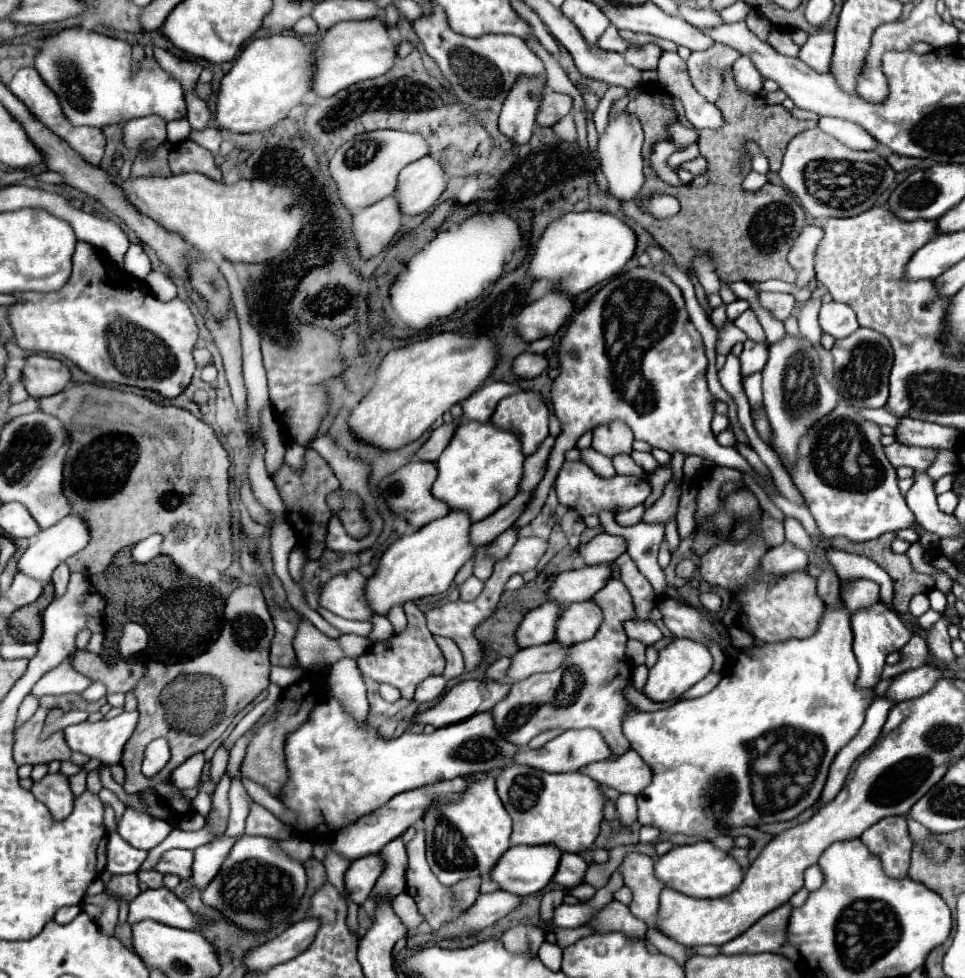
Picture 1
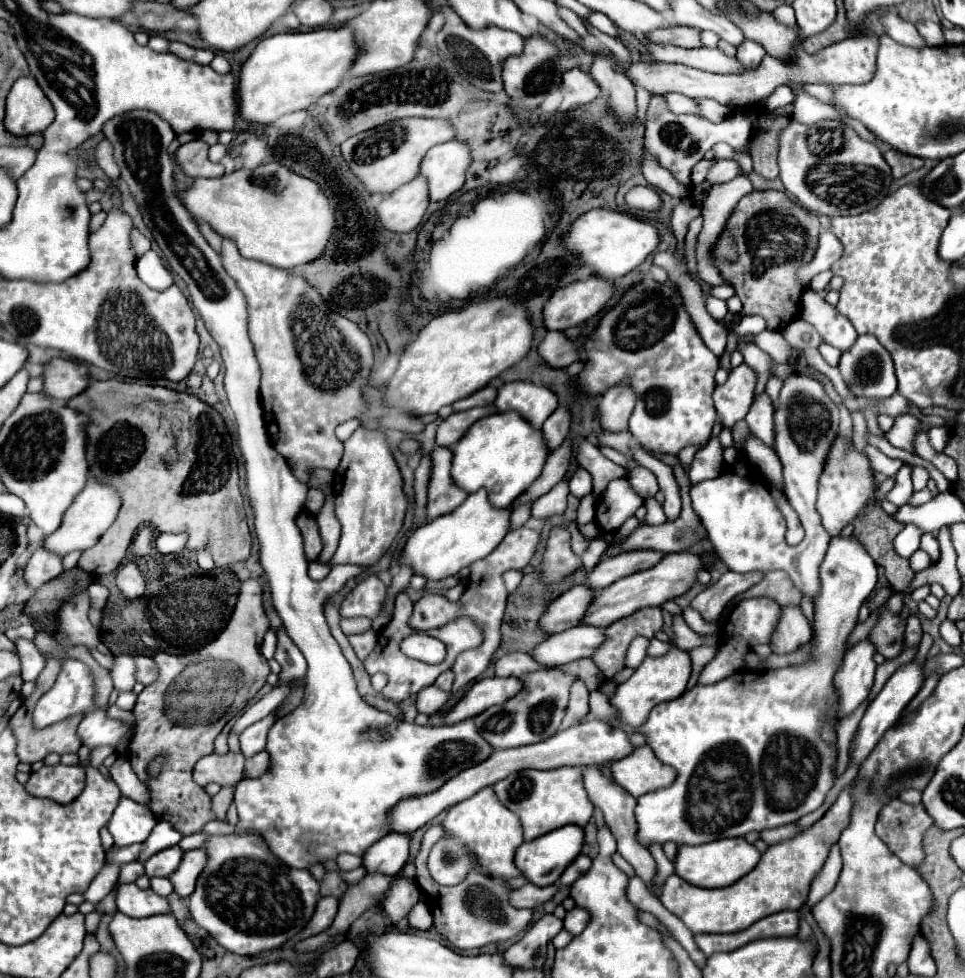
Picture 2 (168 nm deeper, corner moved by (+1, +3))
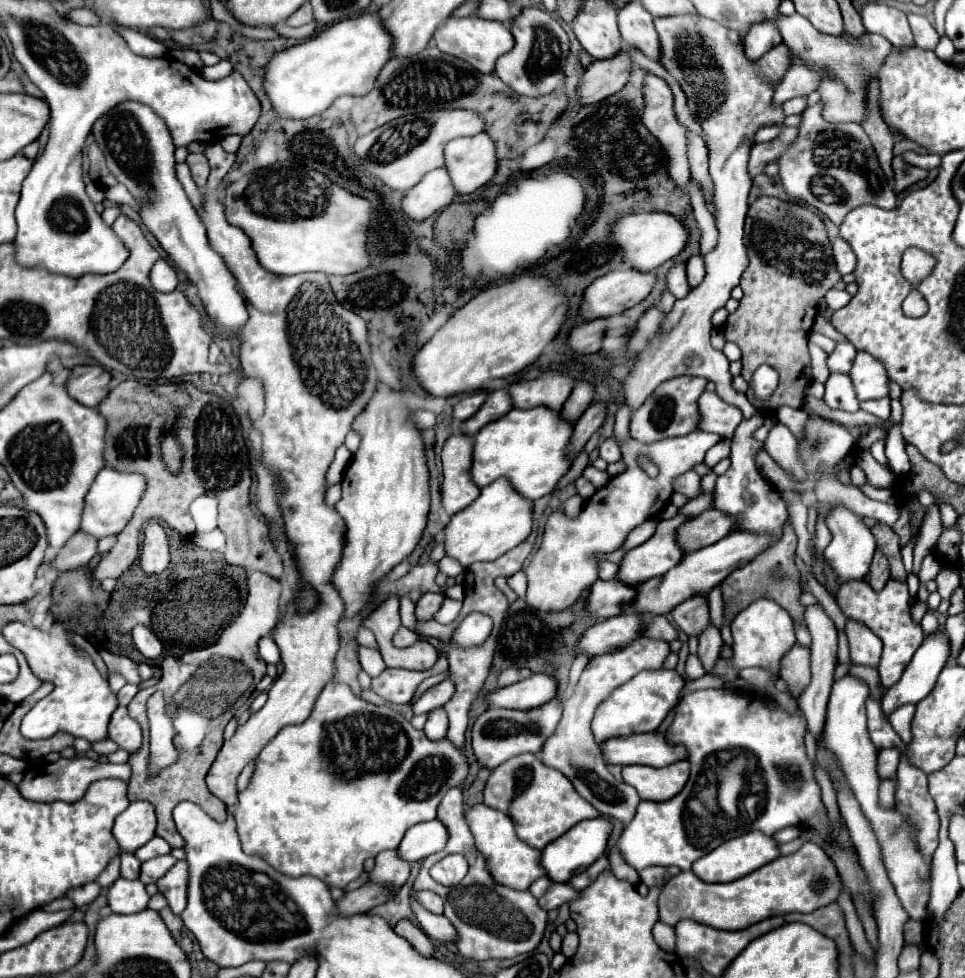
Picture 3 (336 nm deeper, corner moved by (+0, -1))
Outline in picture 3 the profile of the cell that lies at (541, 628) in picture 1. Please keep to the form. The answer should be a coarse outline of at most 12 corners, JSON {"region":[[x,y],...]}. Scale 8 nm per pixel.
{"region":[[598,579],[584,603],[594,619],[620,615],[634,587]]}

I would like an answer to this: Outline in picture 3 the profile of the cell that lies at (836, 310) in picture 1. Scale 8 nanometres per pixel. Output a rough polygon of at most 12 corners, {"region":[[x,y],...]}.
{"region":[[836,341],[828,357],[830,371],[848,373],[856,349],[850,341]]}

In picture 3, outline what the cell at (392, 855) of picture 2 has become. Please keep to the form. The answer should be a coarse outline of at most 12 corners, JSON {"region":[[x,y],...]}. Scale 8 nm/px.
{"region":[[438,819],[406,831],[398,853],[408,863],[440,851],[448,839]]}

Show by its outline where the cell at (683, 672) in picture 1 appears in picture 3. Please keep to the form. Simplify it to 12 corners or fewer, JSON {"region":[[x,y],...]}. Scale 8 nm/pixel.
{"region":[[674,669],[640,671],[596,709],[596,743],[652,733],[676,707]]}

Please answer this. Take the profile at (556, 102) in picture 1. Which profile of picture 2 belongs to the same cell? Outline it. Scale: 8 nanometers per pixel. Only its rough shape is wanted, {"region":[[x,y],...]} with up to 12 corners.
{"region":[[579,67],[565,73],[565,111],[595,101],[601,87]]}

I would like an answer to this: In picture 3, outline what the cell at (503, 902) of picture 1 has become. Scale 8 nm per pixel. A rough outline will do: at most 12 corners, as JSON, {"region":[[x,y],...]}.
{"region":[[552,883],[538,899],[546,911],[558,909],[578,895],[566,883]]}

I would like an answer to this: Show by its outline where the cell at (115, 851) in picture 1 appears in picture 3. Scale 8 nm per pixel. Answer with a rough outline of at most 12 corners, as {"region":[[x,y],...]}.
{"region":[[152,837],[134,855],[144,863],[168,855],[172,847],[162,837]]}

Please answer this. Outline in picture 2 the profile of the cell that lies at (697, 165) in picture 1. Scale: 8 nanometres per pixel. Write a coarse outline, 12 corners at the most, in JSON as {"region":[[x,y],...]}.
{"region":[[721,159],[711,167],[707,181],[723,183],[745,175],[733,159]]}

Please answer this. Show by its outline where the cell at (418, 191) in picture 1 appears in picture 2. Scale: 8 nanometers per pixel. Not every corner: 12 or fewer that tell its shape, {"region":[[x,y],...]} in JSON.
{"region":[[463,141],[435,145],[421,165],[433,201],[465,185],[471,149]]}

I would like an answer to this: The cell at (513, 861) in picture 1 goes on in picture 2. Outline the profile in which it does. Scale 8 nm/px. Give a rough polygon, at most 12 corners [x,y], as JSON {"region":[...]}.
{"region":[[567,825],[517,849],[515,863],[553,885],[577,859],[585,831]]}

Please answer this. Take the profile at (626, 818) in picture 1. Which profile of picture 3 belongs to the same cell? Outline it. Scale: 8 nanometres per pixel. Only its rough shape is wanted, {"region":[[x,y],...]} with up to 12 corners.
{"region":[[666,641],[592,657],[564,703],[544,765],[624,827],[640,795],[610,775],[590,721],[616,687],[662,667]]}

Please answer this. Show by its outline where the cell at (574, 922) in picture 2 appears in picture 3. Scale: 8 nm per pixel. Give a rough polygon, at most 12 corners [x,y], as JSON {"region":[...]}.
{"region":[[568,931],[562,941],[562,953],[570,959],[578,947],[578,933]]}

